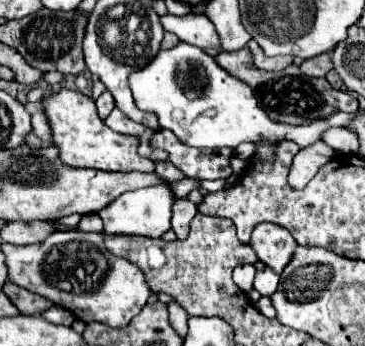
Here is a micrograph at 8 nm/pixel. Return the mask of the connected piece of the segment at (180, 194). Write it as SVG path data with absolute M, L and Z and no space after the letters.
M184 178L180 182L168 182L170 190L172 190L172 196L178 200L178 198L186 198L192 190L198 190L200 188L200 180L196 178Z

